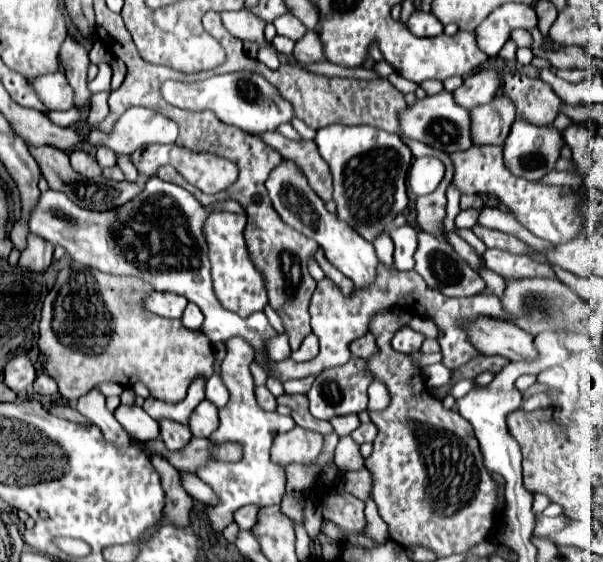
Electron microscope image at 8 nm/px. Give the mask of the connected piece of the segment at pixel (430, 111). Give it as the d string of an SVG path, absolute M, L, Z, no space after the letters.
M442 91L432 97L418 99L414 105L408 105L408 109L400 111L400 133L406 139L422 141L434 149L442 149L446 153L454 151L466 151L472 147L470 141L470 113L454 103L452 93Z

